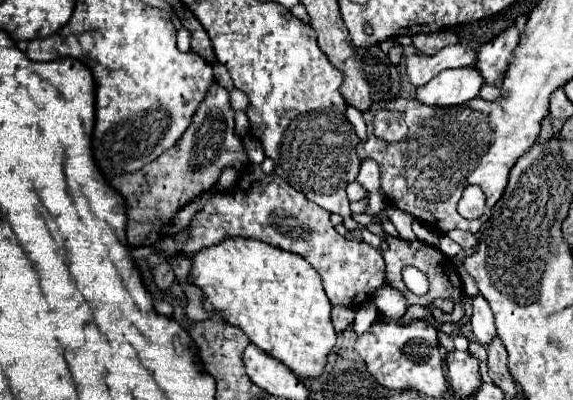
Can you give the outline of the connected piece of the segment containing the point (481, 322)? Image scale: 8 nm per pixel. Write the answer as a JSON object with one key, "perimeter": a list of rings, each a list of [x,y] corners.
{"perimeter":[[[476,294],[476,296],[472,296],[472,304],[474,304],[474,314],[470,318],[472,332],[478,342],[490,344],[496,334],[496,328],[494,328],[494,316],[488,306],[488,300],[484,296]]]}

